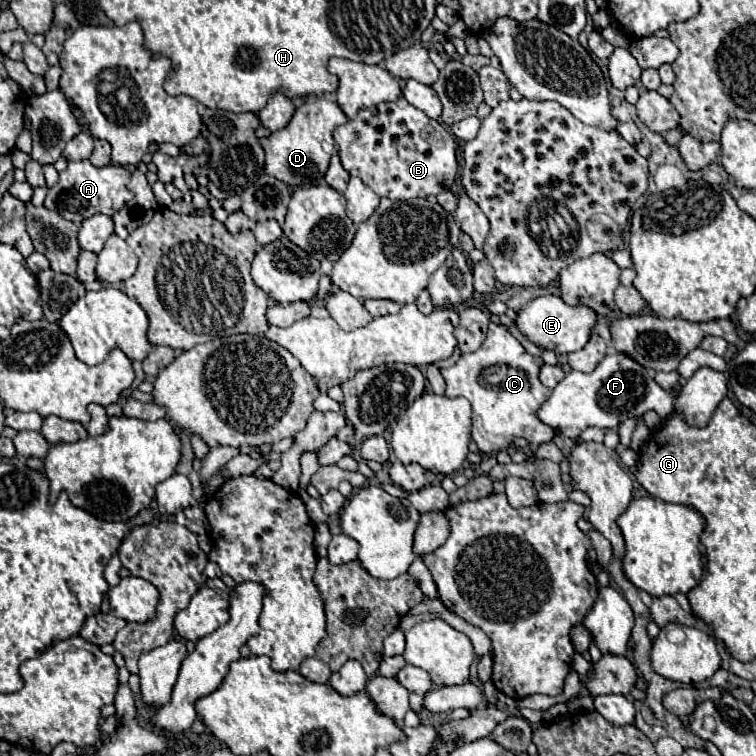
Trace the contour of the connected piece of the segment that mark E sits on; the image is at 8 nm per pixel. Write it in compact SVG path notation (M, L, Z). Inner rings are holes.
M547 294L541 298L531 300L517 316L515 324L519 326L519 330L539 348L551 348L557 354L569 354L569 352L577 352L581 350L595 324L597 324L597 314L593 312L593 308L585 308L585 306L569 306L561 300L561 296L555 294Z

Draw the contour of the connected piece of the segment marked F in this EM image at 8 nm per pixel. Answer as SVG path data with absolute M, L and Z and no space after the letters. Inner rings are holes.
M621 352L607 354L601 364L591 374L571 370L551 392L549 400L539 410L539 420L557 430L563 436L577 440L577 436L589 428L617 428L623 420L641 416L649 410L655 410L661 418L667 418L673 410L675 398L665 392L649 374L647 368L641 368L629 356L621 356Z

